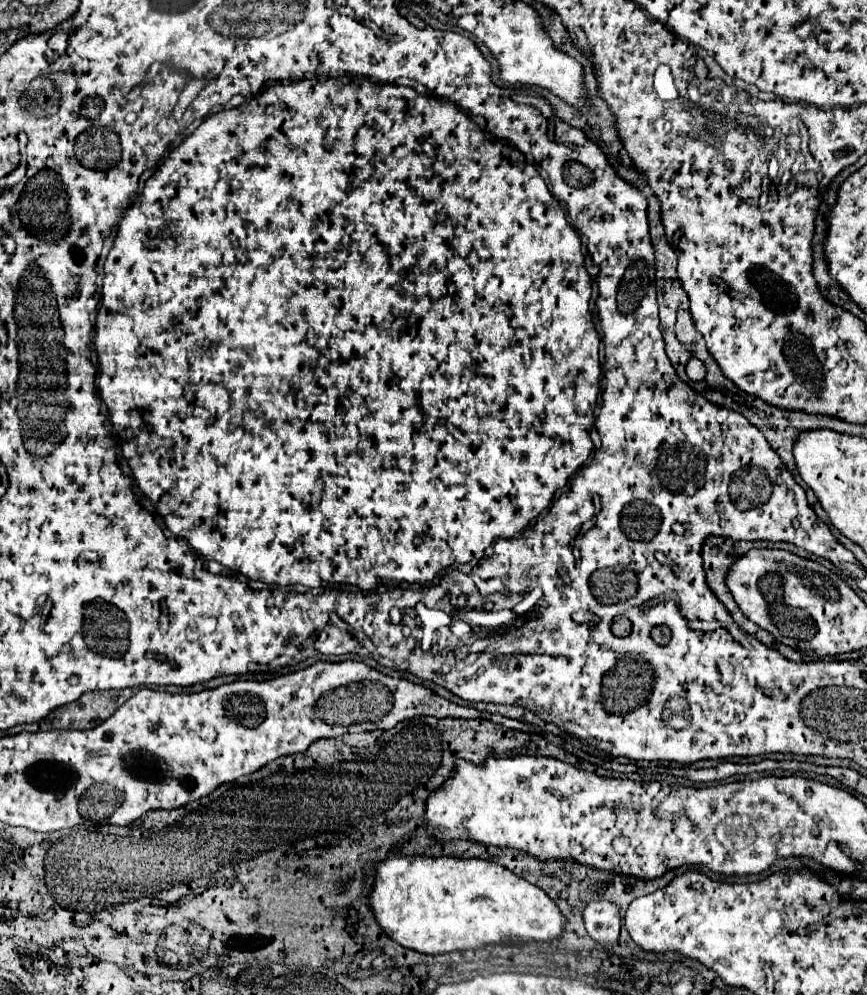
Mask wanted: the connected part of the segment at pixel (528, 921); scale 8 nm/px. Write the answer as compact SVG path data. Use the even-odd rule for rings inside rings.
M390 856L376 866L376 880L372 884L368 904L388 938L396 940L404 948L432 956L466 948L482 948L498 942L512 944L528 940L554 940L566 926L566 918L560 914L558 906L538 886L518 878L514 872L496 862L480 858Z

